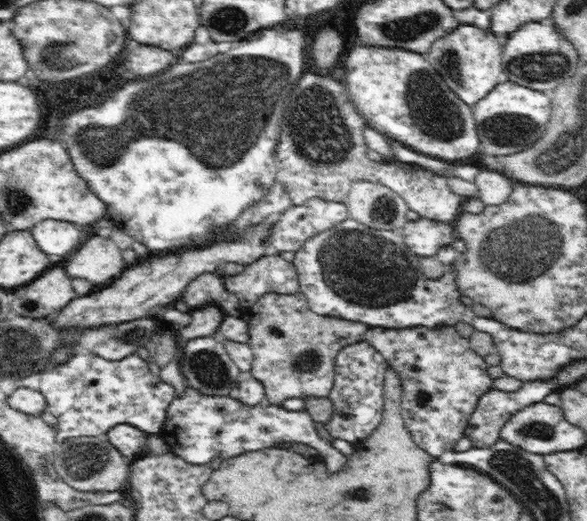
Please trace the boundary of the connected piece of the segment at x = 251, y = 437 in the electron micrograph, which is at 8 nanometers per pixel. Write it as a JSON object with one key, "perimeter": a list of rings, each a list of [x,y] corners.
{"perimeter":[[[192,386],[186,388],[183,391],[182,395],[175,395],[175,398],[172,399],[171,405],[168,406],[167,409],[166,421],[164,421],[163,429],[159,432],[159,434],[162,438],[164,438],[164,441],[167,443],[170,451],[175,453],[177,456],[180,456],[183,460],[186,460],[188,463],[193,463],[194,465],[208,464],[210,463],[210,461],[212,461],[212,459],[214,459],[214,457],[216,457],[216,455],[221,455],[224,461],[226,461],[227,459],[235,457],[236,455],[246,454],[256,450],[263,450],[266,449],[266,447],[270,448],[280,447],[282,445],[286,445],[287,442],[297,442],[298,445],[309,446],[310,449],[316,450],[318,455],[321,455],[324,458],[326,467],[332,473],[336,473],[336,471],[338,471],[338,469],[340,469],[340,467],[342,467],[342,465],[346,463],[346,456],[344,454],[342,454],[339,450],[336,450],[336,448],[333,448],[328,440],[316,434],[316,429],[314,428],[314,420],[312,419],[312,416],[308,412],[304,410],[288,411],[287,409],[282,408],[281,406],[273,406],[270,403],[268,405],[246,405],[245,403],[242,403],[239,400],[239,398],[232,398],[228,395],[201,394],[200,391],[194,389]]]}

